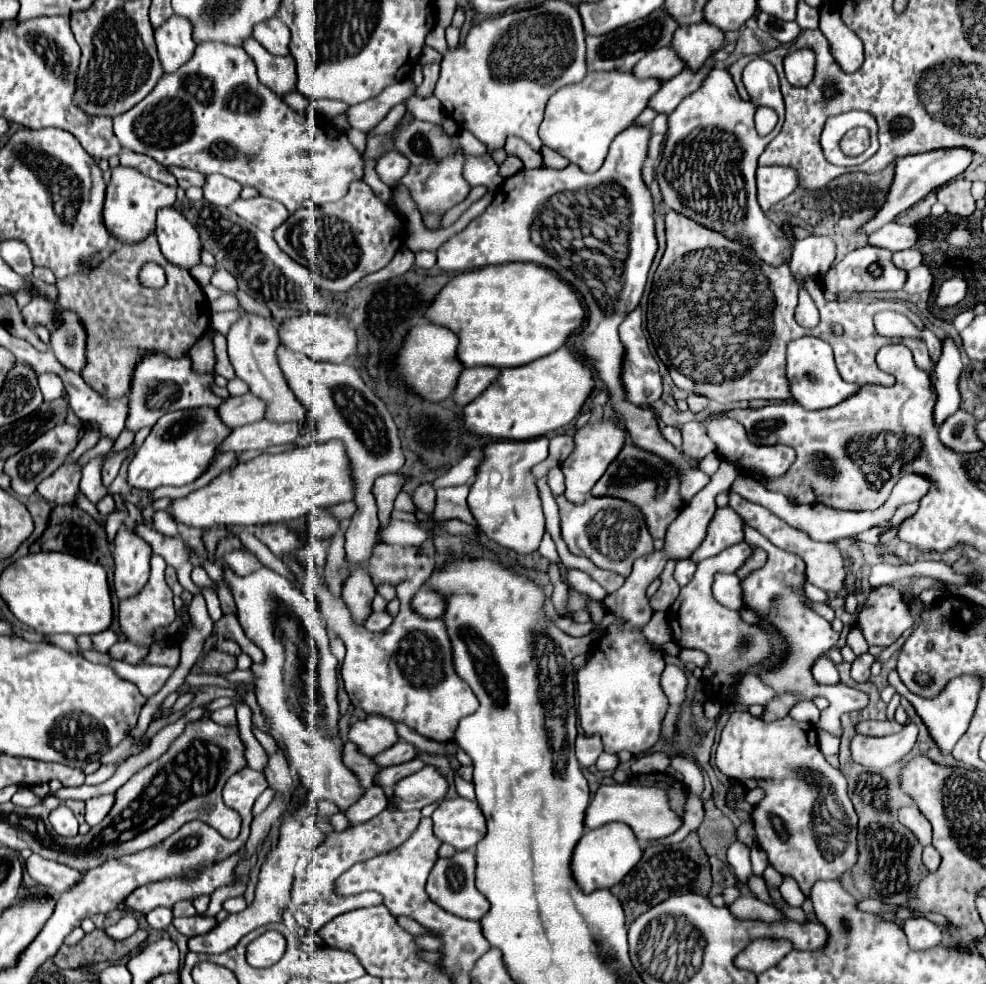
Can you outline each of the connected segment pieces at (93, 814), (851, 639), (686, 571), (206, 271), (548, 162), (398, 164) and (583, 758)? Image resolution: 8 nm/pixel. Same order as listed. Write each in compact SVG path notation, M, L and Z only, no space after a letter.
M113 794L89 798L89 800L85 802L85 822L87 822L89 826L101 822L101 820L105 818L105 812L109 812L111 806L113 806Z
M855 622L851 624L849 634L847 634L847 646L849 646L857 656L859 656L861 652L867 652L867 648L869 648L869 644L867 644L867 640L865 640L859 624L855 624Z
M681 560L681 562L677 562L673 576L675 576L679 586L685 586L691 580L693 572L695 572L695 562L693 560Z
M195 264L193 266L193 270L191 270L191 276L201 284L201 286L205 286L205 284L209 284L209 278L213 276L213 272L217 270L219 266L205 266L205 264Z
M543 146L543 150L541 150L541 154L543 154L543 158L545 158L545 166L549 166L549 168L565 168L565 166L569 164L569 162L563 160L563 156L561 156L561 158L555 156L555 152L549 150L549 148L545 148L545 146Z
M389 150L385 152L381 158L377 158L375 162L375 170L379 174L379 178L387 184L393 186L397 184L397 180L407 172L409 168L409 160L405 156L401 156L397 150Z
M579 732L577 742L575 742L575 754L577 754L577 760L579 760L581 768L593 766L597 762L597 758L599 758L601 752L603 752L601 736Z

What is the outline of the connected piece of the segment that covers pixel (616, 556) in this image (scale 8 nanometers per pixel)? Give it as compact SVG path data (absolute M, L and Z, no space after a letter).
M557 496L555 500L559 504L561 530L567 548L577 556L589 558L595 566L617 572L621 576L629 576L633 562L639 556L653 552L653 538L649 538L647 524L631 504L625 504L623 500L593 496L589 496L581 506L569 504L565 496Z

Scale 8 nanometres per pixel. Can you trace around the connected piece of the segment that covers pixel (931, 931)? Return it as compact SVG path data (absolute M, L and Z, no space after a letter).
M913 918L904 922L903 930L912 950L929 950L941 942L941 930L927 918Z

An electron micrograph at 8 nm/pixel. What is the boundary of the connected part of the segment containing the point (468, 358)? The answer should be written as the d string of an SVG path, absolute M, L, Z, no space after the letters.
M511 262L457 274L429 304L425 318L457 334L457 358L465 368L507 368L559 350L581 326L585 310L575 290L555 272L531 262Z

